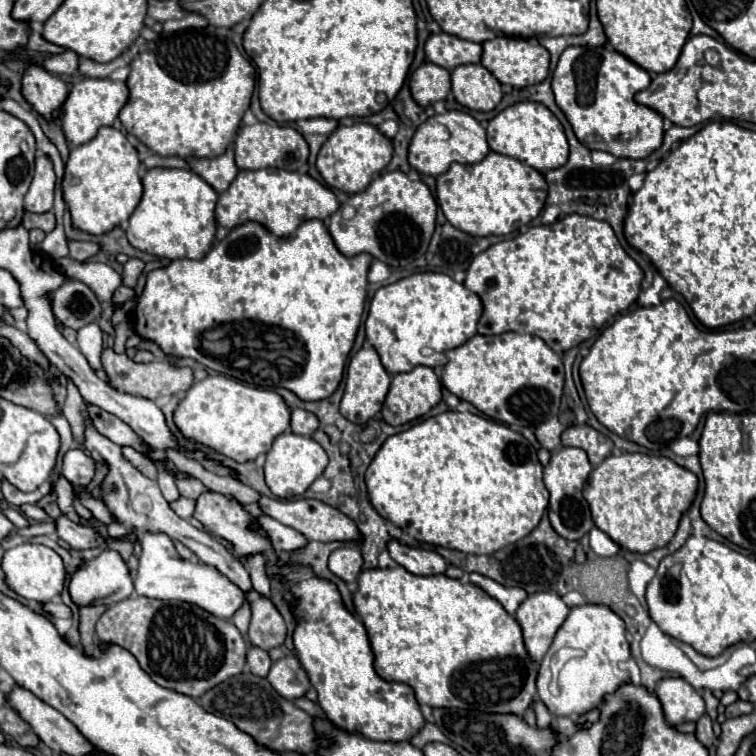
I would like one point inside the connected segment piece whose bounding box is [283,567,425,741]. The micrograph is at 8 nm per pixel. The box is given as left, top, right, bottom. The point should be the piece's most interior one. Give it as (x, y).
(333, 647)

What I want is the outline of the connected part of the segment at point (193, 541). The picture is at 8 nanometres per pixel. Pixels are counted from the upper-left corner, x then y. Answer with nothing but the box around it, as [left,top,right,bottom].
[85,419,251,593]

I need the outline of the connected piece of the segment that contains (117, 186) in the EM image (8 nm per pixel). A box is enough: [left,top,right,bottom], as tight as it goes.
[61,127,143,235]

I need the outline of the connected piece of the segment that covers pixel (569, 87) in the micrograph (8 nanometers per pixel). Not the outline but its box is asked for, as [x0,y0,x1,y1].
[551,47,663,159]

